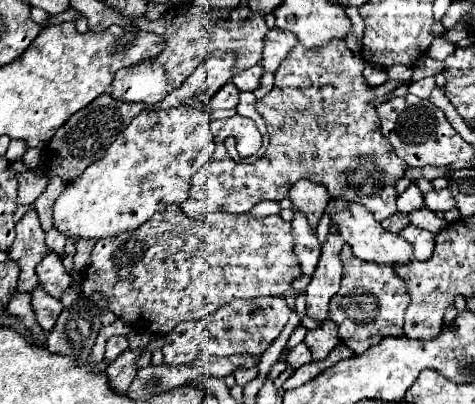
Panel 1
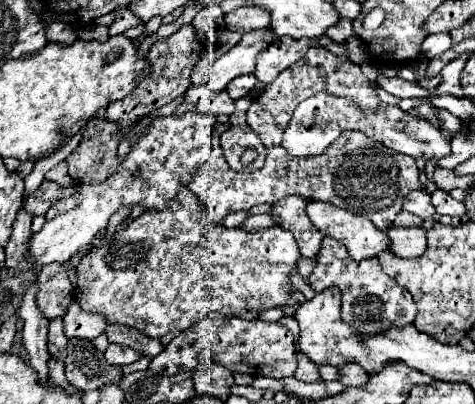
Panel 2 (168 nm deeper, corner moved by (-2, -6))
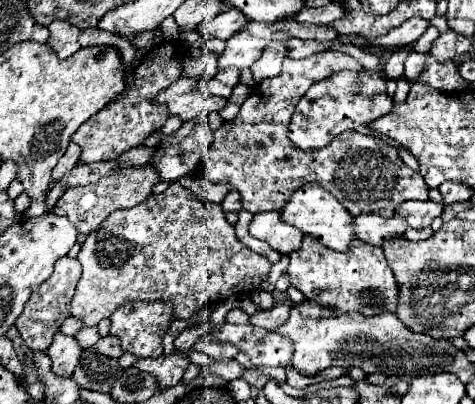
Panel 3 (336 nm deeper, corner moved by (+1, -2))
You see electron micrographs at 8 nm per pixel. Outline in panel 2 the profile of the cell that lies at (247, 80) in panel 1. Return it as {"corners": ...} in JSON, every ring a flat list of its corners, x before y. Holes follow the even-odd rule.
{"corners":[[253,74,239,76,239,78,235,78,235,80,229,82,229,86,227,86,227,94,229,94,233,100,243,98,243,96,249,94,249,90,251,90,255,84,257,84,257,78,255,78]]}

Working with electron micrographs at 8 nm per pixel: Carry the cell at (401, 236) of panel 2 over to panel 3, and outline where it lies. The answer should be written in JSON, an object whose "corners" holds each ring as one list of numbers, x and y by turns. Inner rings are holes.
{"corners":[[360,214,354,224,356,238,360,238,362,242,374,244,374,246,382,246,388,238,404,236,406,228,408,224,400,216,384,220,378,214]]}

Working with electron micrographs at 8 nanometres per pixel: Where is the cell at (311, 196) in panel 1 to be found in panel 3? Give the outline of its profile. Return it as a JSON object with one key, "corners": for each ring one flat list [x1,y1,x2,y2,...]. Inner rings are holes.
{"corners":[[278,210,254,214,254,218,250,222,250,234,258,240,268,242,280,254,290,254,292,250,298,250,300,242,304,238,304,234,300,234,300,230,296,230,292,224,288,224,280,218]]}

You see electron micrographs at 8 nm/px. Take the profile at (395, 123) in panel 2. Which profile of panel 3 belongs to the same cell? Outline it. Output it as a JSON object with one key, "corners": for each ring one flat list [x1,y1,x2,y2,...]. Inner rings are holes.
{"corners":[[342,70,326,80,312,84,310,90,300,98,288,126,288,138,300,150,318,150,328,146,330,140,344,130,372,124,376,118,388,114,392,106,394,102,386,94,386,82,380,74,376,74,376,70]]}

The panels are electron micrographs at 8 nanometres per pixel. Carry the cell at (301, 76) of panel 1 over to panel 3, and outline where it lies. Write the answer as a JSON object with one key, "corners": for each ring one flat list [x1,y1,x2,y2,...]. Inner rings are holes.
{"corners":[[318,52,302,60,288,58,282,72,274,78,266,78,264,82,260,82,242,104,240,114,232,122,224,122,214,132,214,142,208,154,204,154,202,158,206,178,210,182,228,184,230,190,236,190,240,194,242,208,252,214,280,210,288,204,286,200,292,198,292,194,306,182,320,182,354,216,372,212,380,214,382,218,392,218,398,204,406,200,426,200,428,186,424,184,422,176,408,168,402,162,398,150,384,140,378,142,378,138,374,136,346,130,322,150,302,152,290,144,286,136,290,112,286,110,296,108,296,102,304,96,308,86,312,86,312,82,328,78,328,74,334,74,336,70,360,68,362,66,352,56,342,52]]}

